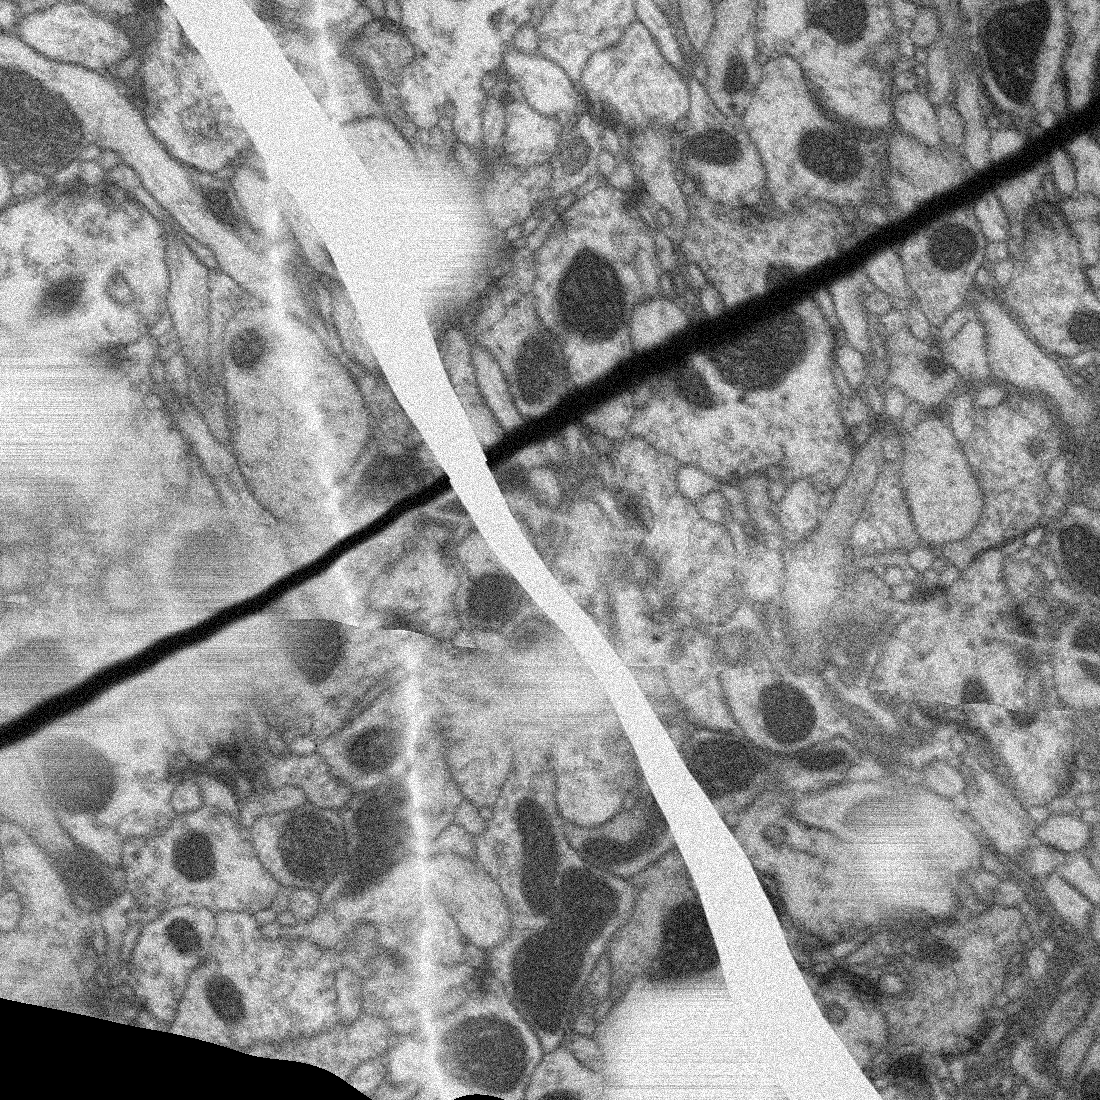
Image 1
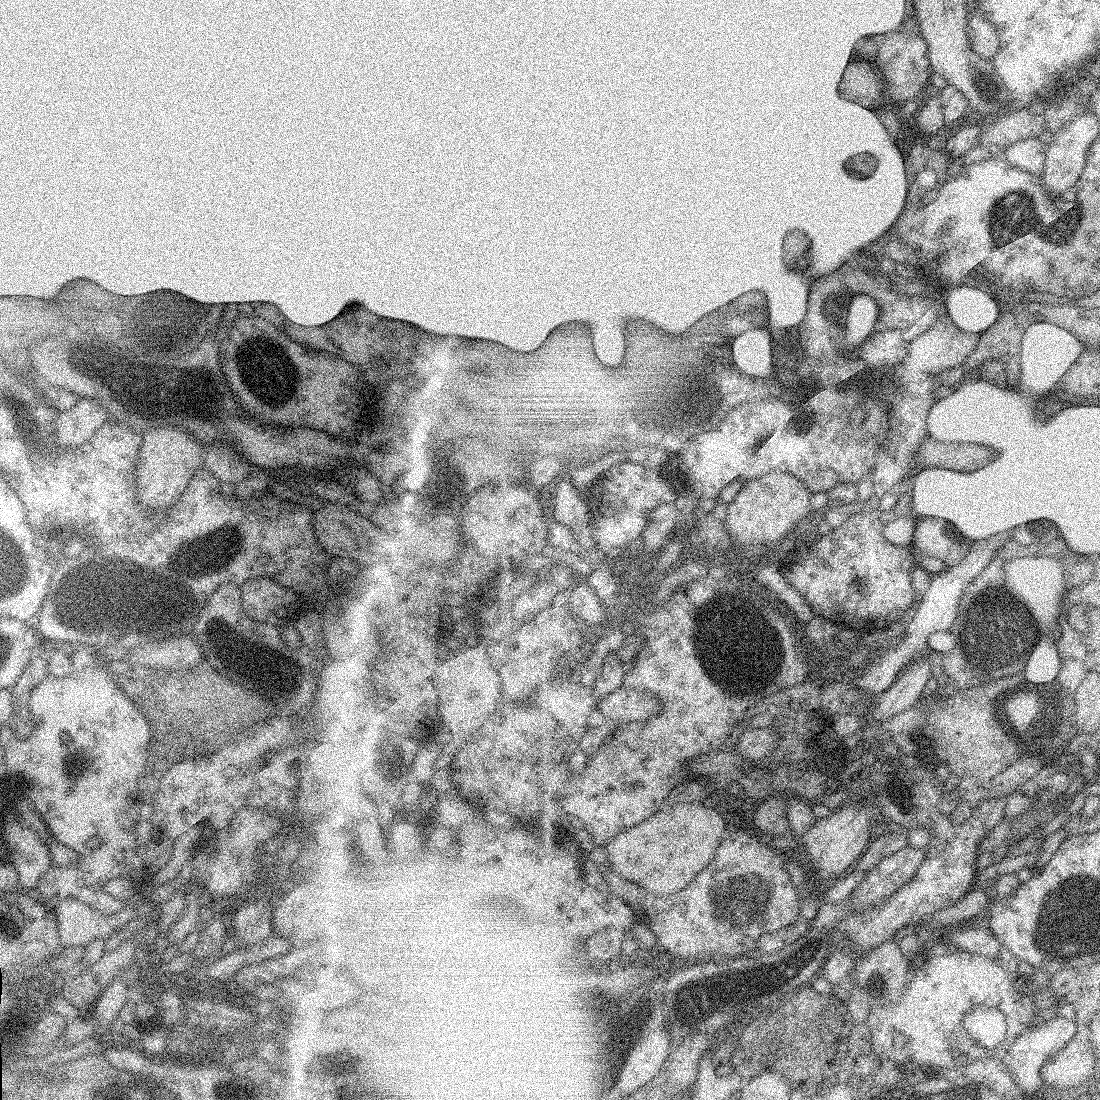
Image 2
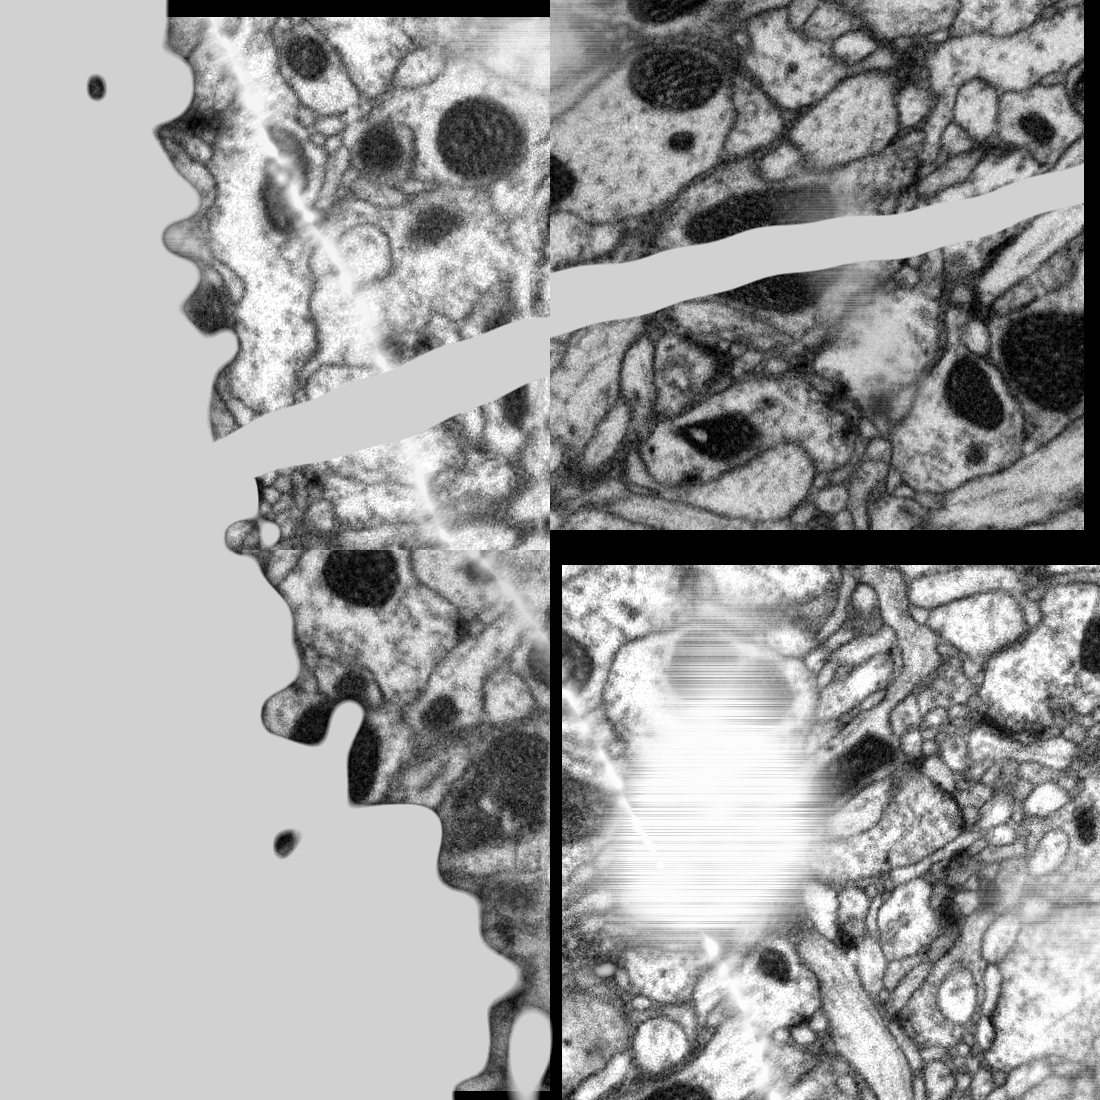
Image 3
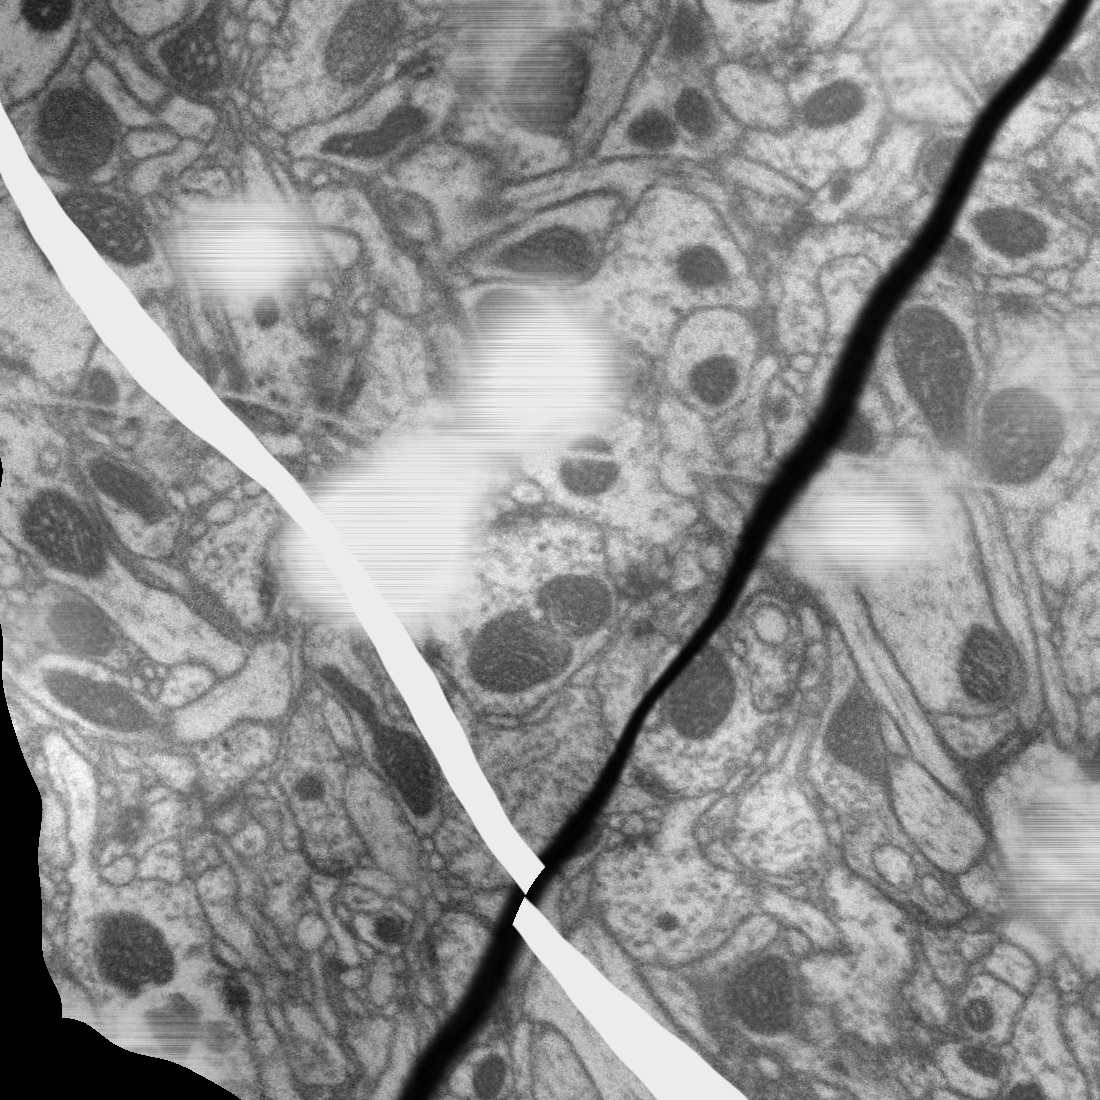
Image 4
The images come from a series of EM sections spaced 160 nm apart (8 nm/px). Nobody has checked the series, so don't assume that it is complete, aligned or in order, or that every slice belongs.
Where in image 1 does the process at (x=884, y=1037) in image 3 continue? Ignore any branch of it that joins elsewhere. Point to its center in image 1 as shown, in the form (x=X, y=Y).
(x=967, y=352)

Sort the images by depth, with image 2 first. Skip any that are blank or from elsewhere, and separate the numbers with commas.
2, 1, 4, 3

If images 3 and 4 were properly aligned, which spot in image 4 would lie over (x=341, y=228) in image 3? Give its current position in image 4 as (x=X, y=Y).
(x=935, y=281)

